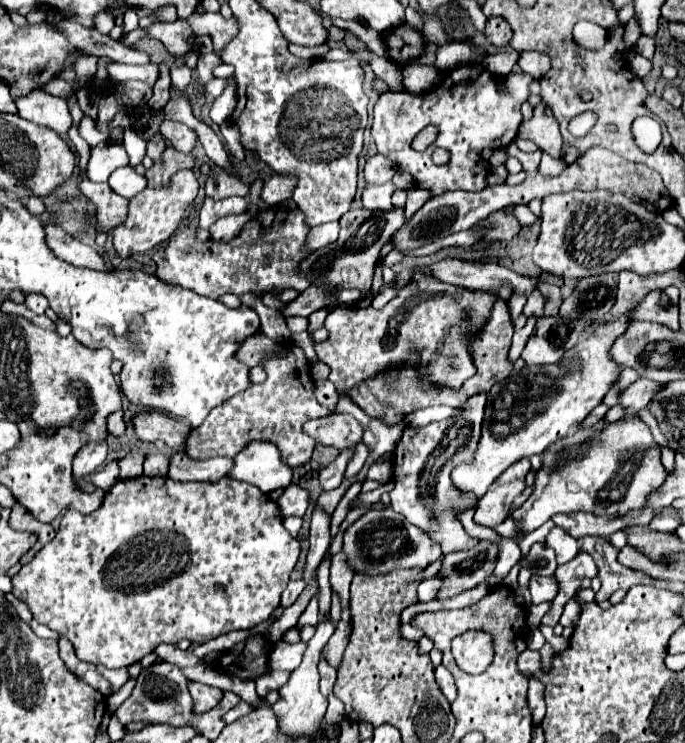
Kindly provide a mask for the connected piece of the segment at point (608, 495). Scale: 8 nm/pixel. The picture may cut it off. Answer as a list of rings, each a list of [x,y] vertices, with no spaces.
[[[606,404],[596,406],[586,416],[586,420],[580,424],[580,426],[590,426],[590,428],[578,428],[572,436],[560,438],[558,442],[554,442],[554,446],[550,446],[542,452],[542,468],[536,472],[532,494],[512,514],[512,518],[518,522],[518,528],[522,534],[528,534],[528,532],[540,528],[552,514],[558,514],[558,512],[582,510],[582,512],[590,512],[594,516],[622,516],[630,510],[640,510],[640,508],[644,510],[648,494],[664,484],[666,470],[660,462],[660,444],[654,440],[650,428],[640,418],[606,422],[602,418],[606,416],[608,410],[610,410],[610,406],[606,406]]]

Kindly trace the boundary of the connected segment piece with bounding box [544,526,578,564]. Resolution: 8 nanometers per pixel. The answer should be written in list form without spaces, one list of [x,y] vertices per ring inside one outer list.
[[[554,526],[550,530],[550,534],[546,536],[546,542],[544,544],[556,550],[558,564],[564,564],[570,558],[574,558],[574,554],[578,554],[578,542],[576,542],[576,538],[572,538],[566,530],[562,530],[558,526]]]

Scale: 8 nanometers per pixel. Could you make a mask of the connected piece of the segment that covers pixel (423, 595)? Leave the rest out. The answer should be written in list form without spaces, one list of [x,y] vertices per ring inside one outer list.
[[[432,576],[428,580],[424,580],[420,586],[418,586],[418,600],[420,602],[426,602],[426,600],[434,600],[438,590],[442,588],[442,576]]]

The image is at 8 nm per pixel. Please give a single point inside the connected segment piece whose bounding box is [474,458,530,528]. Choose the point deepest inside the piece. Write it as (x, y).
(494, 505)

